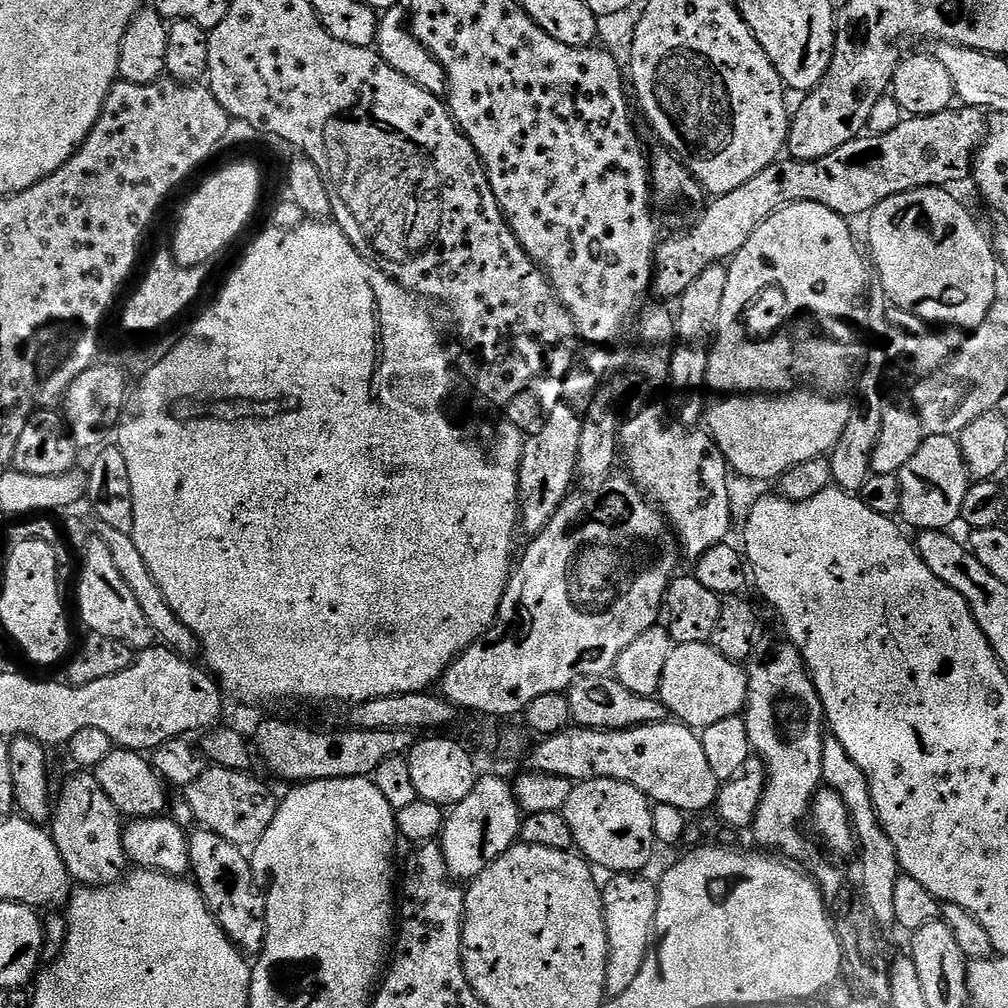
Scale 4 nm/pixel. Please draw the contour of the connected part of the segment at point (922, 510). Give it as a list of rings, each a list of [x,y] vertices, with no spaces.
[[[925,435],[922,446],[918,446],[918,454],[914,454],[914,458],[902,466],[898,475],[902,490],[900,516],[909,529],[938,532],[951,529],[951,524],[960,520],[970,479],[957,437]]]

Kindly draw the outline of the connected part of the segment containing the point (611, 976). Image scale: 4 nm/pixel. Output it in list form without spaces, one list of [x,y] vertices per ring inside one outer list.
[[[630,872],[612,874],[607,877],[608,885],[605,883],[602,888],[608,939],[608,965],[604,990],[609,997],[626,994],[626,990],[634,983],[634,978],[638,978],[642,962],[648,960],[649,951],[654,943],[660,890],[646,877],[644,874]]]

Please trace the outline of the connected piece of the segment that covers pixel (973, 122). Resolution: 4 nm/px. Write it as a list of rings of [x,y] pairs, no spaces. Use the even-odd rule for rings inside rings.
[[[953,106],[938,114],[908,116],[901,119],[900,124],[888,132],[865,134],[856,140],[846,142],[846,146],[838,146],[838,150],[834,150],[834,154],[826,154],[826,158],[778,159],[770,166],[766,166],[762,174],[754,174],[750,182],[742,182],[738,190],[730,190],[730,194],[715,197],[699,213],[695,221],[697,224],[689,232],[684,232],[681,236],[672,236],[665,244],[664,241],[657,243],[656,259],[652,265],[651,295],[679,298],[705,270],[710,270],[710,266],[724,264],[736,256],[738,250],[746,246],[750,234],[754,234],[754,230],[758,230],[758,226],[762,226],[766,218],[770,218],[775,212],[791,204],[814,202],[818,206],[826,206],[826,210],[834,210],[845,218],[853,218],[852,216],[864,218],[894,194],[902,194],[915,188],[944,188],[952,186],[948,184],[958,183],[959,180],[967,181],[971,177],[972,161],[976,149],[984,140],[985,131],[986,116],[981,109]]]

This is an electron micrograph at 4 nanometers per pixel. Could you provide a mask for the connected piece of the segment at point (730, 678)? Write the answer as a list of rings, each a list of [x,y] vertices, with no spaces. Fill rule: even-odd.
[[[711,643],[675,645],[666,662],[666,670],[662,670],[658,699],[679,723],[686,724],[693,730],[709,728],[714,726],[714,722],[722,722],[745,711],[750,676],[747,671],[744,673],[740,668],[743,667],[737,661],[726,658],[717,648],[713,648]]]

